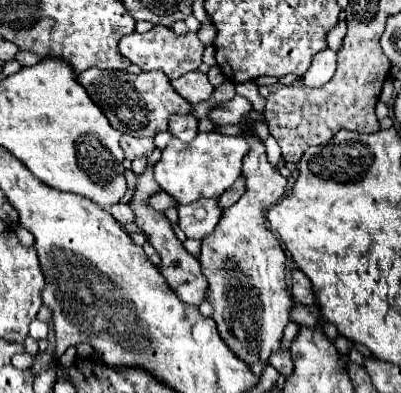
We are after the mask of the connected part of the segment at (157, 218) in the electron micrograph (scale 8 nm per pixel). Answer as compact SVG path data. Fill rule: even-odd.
M148 165L144 169L142 175L138 175L138 185L136 185L136 197L134 197L134 213L136 213L136 225L148 235L148 241L154 245L154 249L160 253L162 257L162 263L160 263L160 269L162 269L162 275L166 277L168 285L174 289L174 293L188 305L200 305L204 301L204 293L206 293L206 287L208 287L208 281L206 277L202 275L200 271L200 263L196 257L192 257L184 247L182 243L176 239L172 227L170 227L170 221L166 219L164 213L158 213L158 211L152 211L148 207L144 207L144 201L152 195L160 191L160 185L154 181L154 169L152 165Z

